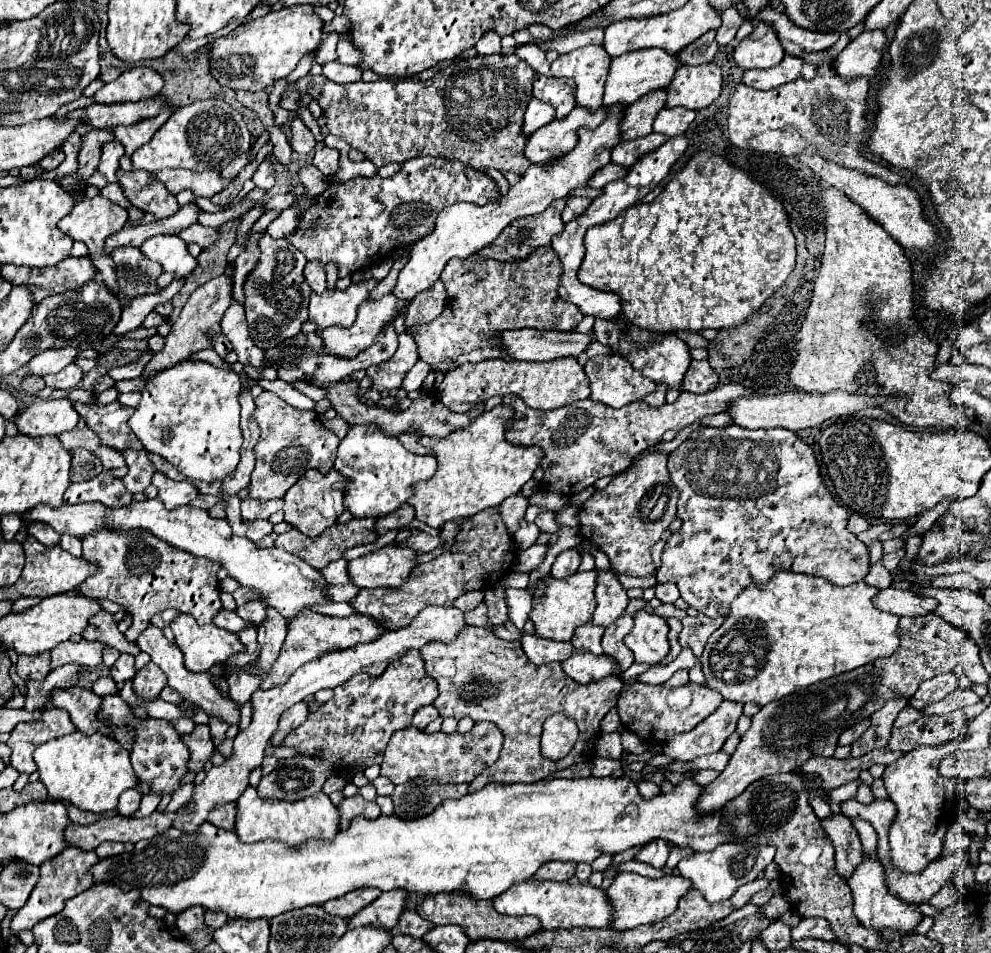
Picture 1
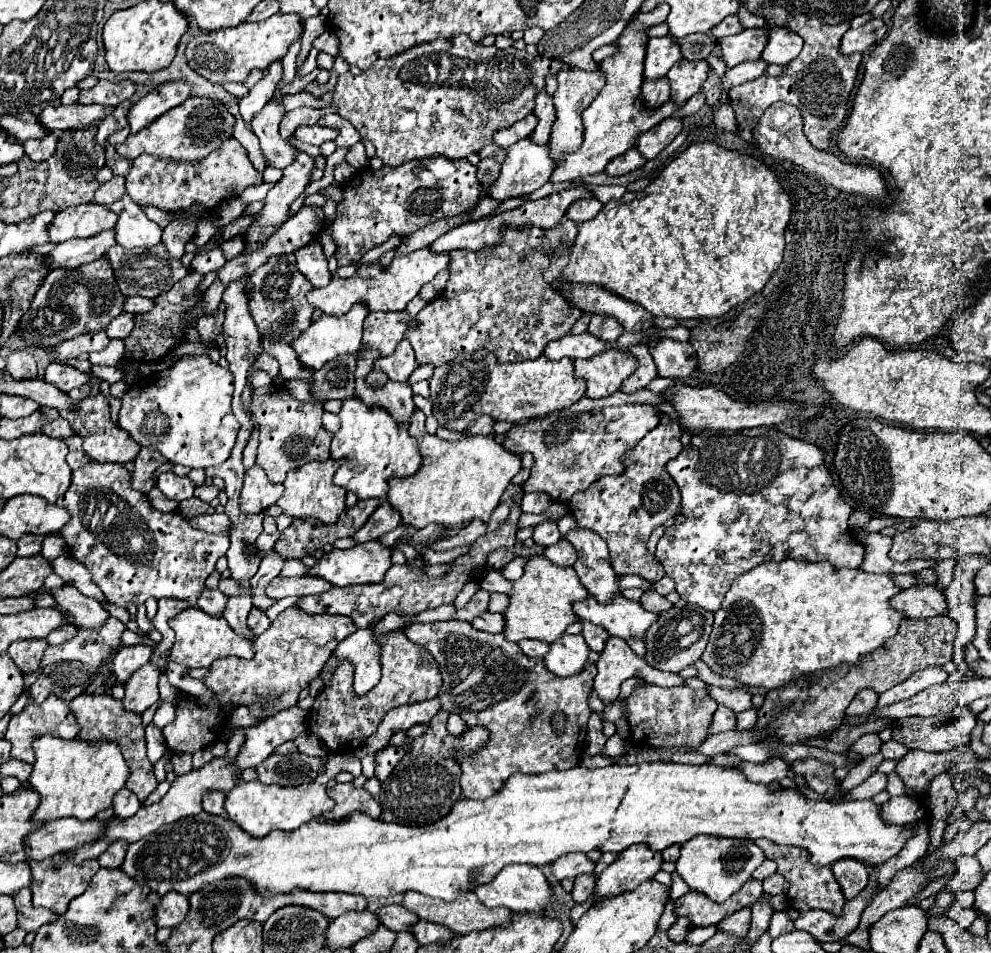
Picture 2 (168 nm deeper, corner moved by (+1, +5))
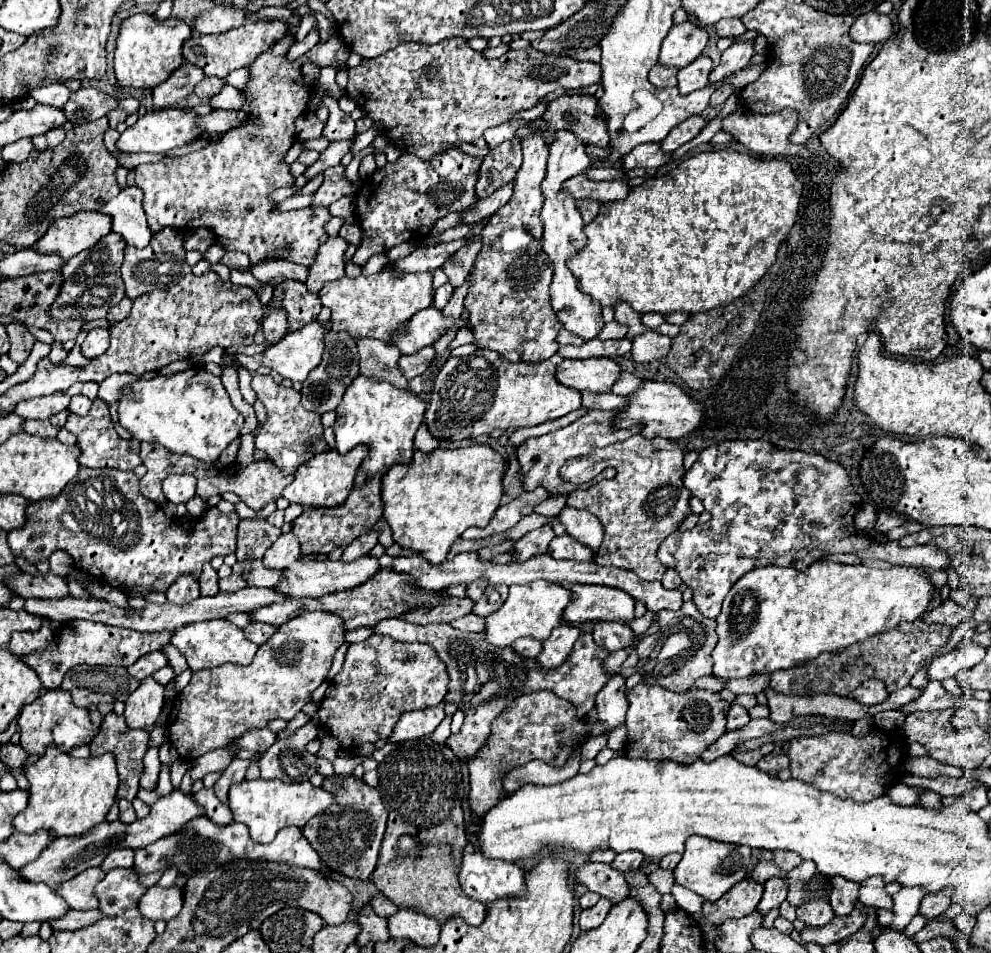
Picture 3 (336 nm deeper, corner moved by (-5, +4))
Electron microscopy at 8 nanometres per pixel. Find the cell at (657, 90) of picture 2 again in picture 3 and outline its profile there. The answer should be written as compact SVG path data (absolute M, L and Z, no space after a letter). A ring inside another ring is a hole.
M653 66L649 72L649 82L655 88L673 88L677 86L677 70L669 70L667 66Z

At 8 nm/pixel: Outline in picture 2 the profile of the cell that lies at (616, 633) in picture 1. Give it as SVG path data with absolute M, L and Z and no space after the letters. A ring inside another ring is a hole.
M611 637L605 643L605 651L601 653L597 671L599 673L593 681L593 687L599 699L603 701L603 705L613 705L613 701L619 697L621 683L629 677L643 675L647 683L655 683L661 687L677 687L685 683L681 675L673 675L673 673L665 673L665 671L649 667L645 659L639 659L629 649L629 645L617 637Z

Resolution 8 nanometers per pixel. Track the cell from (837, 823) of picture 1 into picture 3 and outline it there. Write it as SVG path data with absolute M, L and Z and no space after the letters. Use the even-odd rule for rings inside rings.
M831 878L831 904L835 914L849 914L855 908L855 902L859 898L859 882L847 880L847 878Z

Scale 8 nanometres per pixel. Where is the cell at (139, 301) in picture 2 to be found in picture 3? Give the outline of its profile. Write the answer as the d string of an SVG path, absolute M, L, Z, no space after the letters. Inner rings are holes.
M123 298L117 306L113 306L113 310L109 310L107 320L111 320L111 322L125 320L129 316L129 312L131 312L131 306L133 306L133 298Z

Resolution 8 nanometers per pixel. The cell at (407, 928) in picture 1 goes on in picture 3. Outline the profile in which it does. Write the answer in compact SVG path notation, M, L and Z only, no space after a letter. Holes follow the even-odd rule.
M377 894L373 900L371 900L371 906L373 910L383 916L383 918L391 918L393 914L397 914L397 906L393 906L393 902L389 902L389 898L385 898L383 894Z

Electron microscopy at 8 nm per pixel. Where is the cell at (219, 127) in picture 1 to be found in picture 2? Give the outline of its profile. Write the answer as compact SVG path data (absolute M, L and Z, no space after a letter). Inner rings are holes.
M189 97L175 109L169 109L161 117L157 117L151 125L141 129L139 133L131 133L121 145L117 145L117 153L135 159L141 153L149 153L155 157L171 157L171 159L201 159L207 157L211 149L217 149L225 139L231 137L235 125L235 117L213 99L203 97Z

